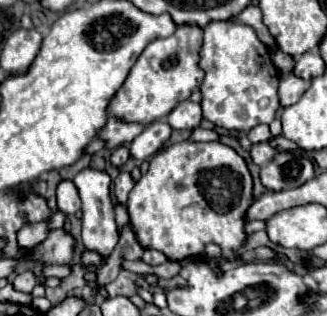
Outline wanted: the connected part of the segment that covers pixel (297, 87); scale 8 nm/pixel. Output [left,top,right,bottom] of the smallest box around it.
[278,74,310,108]

